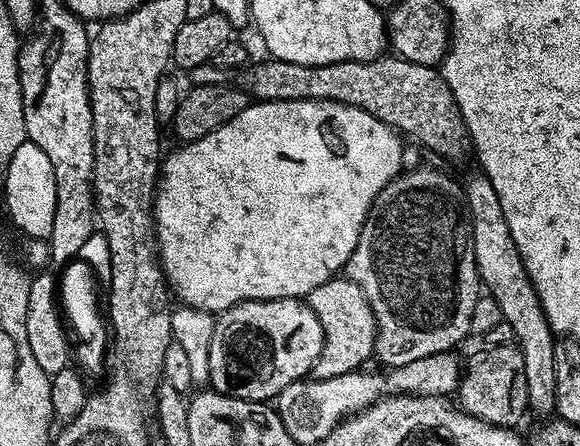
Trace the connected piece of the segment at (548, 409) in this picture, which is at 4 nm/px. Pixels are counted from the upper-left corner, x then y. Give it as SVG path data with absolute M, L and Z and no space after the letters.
M474 171L466 181L463 181L463 204L466 213L469 214L469 226L471 227L471 243L475 251L475 263L477 275L482 286L487 288L488 296L499 303L499 311L502 318L511 323L514 331L513 340L523 355L523 375L527 375L527 399L529 409L537 412L541 419L548 418L555 410L555 334L549 326L547 315L539 303L539 295L523 267L523 261L515 247L515 241L511 239L511 231L507 231L507 219L503 219L503 206L499 204L499 195L495 195L495 187L485 177L484 173Z

